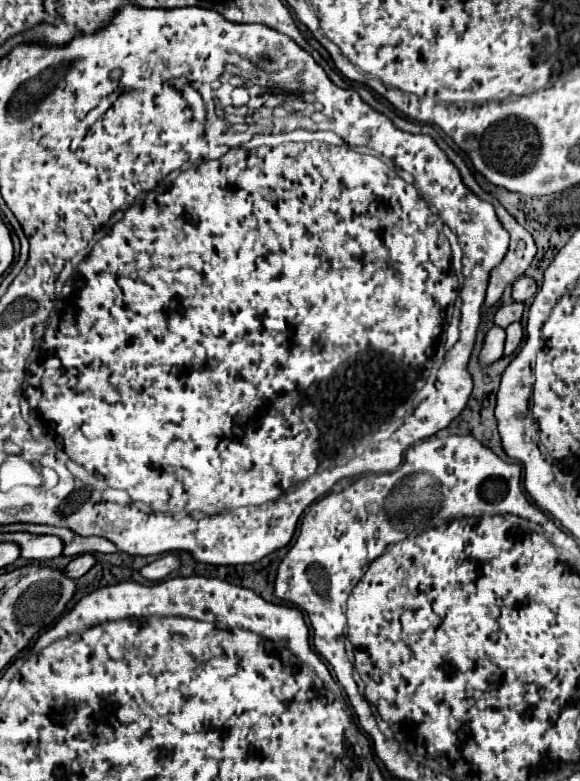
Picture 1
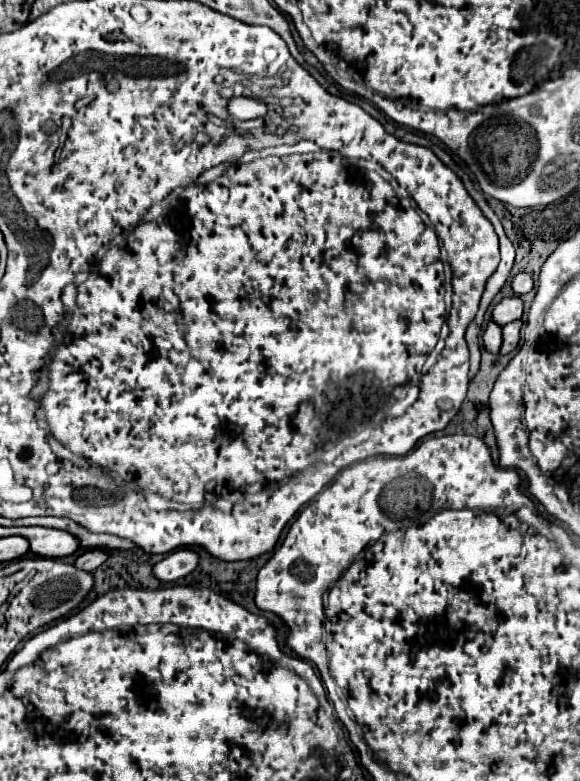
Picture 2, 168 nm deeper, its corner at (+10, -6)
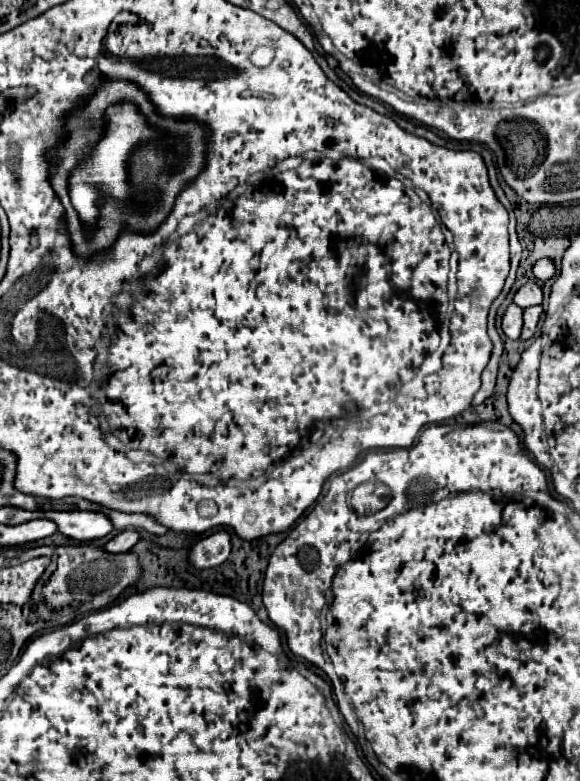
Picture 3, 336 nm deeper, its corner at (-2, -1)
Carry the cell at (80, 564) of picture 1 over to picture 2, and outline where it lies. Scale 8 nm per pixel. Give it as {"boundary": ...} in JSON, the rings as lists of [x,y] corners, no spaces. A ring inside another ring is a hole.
{"boundary":[[[88,550],[88,552],[84,552],[84,554],[80,554],[80,556],[76,558],[74,566],[76,566],[78,570],[92,572],[92,570],[96,570],[106,558],[108,558],[108,556],[106,556],[104,550]]]}

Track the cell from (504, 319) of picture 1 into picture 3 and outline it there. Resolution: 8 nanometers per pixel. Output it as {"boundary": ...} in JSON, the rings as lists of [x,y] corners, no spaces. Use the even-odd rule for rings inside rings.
{"boundary":[[[528,281],[526,285],[522,285],[516,295],[514,295],[514,303],[520,307],[532,307],[532,305],[540,305],[542,303],[542,287],[534,281]]]}

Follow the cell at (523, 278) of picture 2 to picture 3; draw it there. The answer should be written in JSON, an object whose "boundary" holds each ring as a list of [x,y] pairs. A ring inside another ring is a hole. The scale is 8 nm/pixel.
{"boundary":[[[548,257],[540,259],[540,261],[534,265],[534,275],[536,275],[540,281],[550,279],[554,273],[556,273],[556,263],[554,263],[552,259],[548,259]]]}

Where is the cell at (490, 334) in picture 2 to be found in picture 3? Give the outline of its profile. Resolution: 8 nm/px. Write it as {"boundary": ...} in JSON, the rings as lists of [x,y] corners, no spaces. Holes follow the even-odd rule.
{"boundary":[[[508,305],[504,317],[502,317],[502,329],[510,339],[518,339],[520,331],[522,331],[522,313],[524,309],[518,305]]]}

